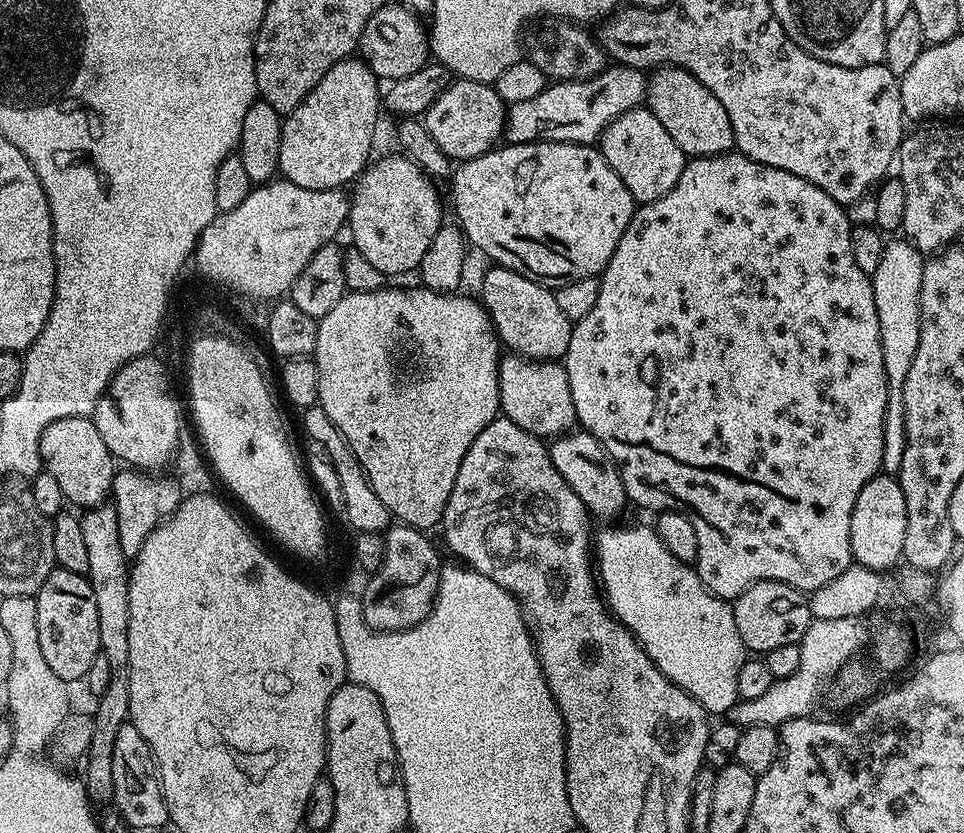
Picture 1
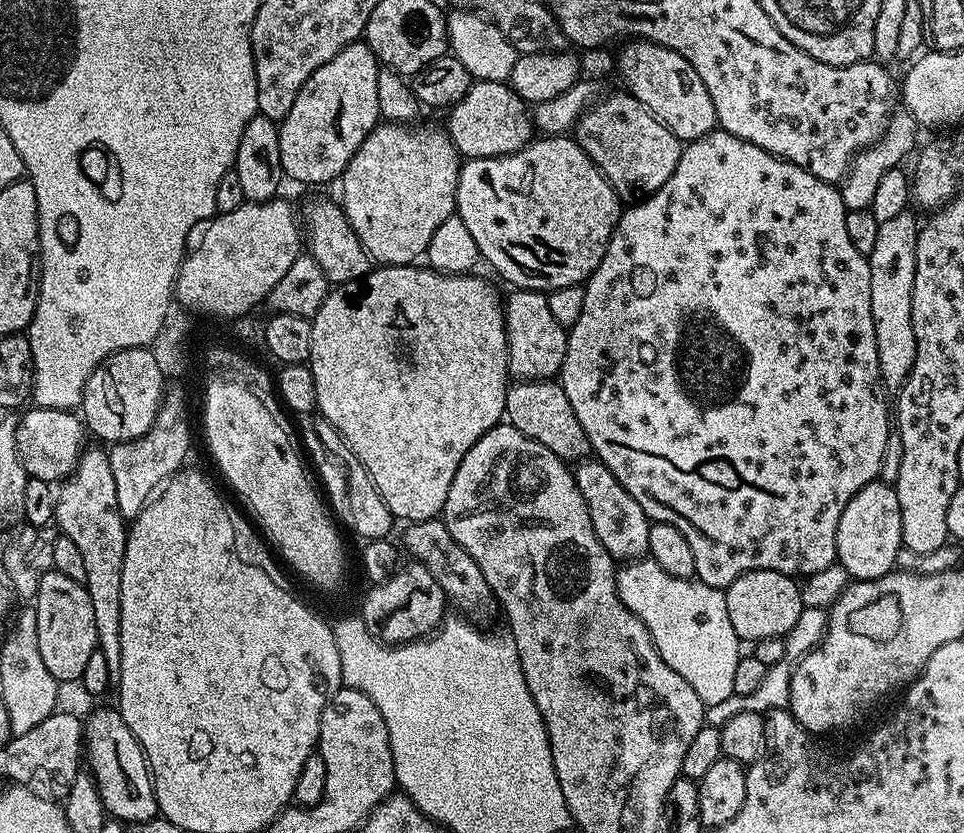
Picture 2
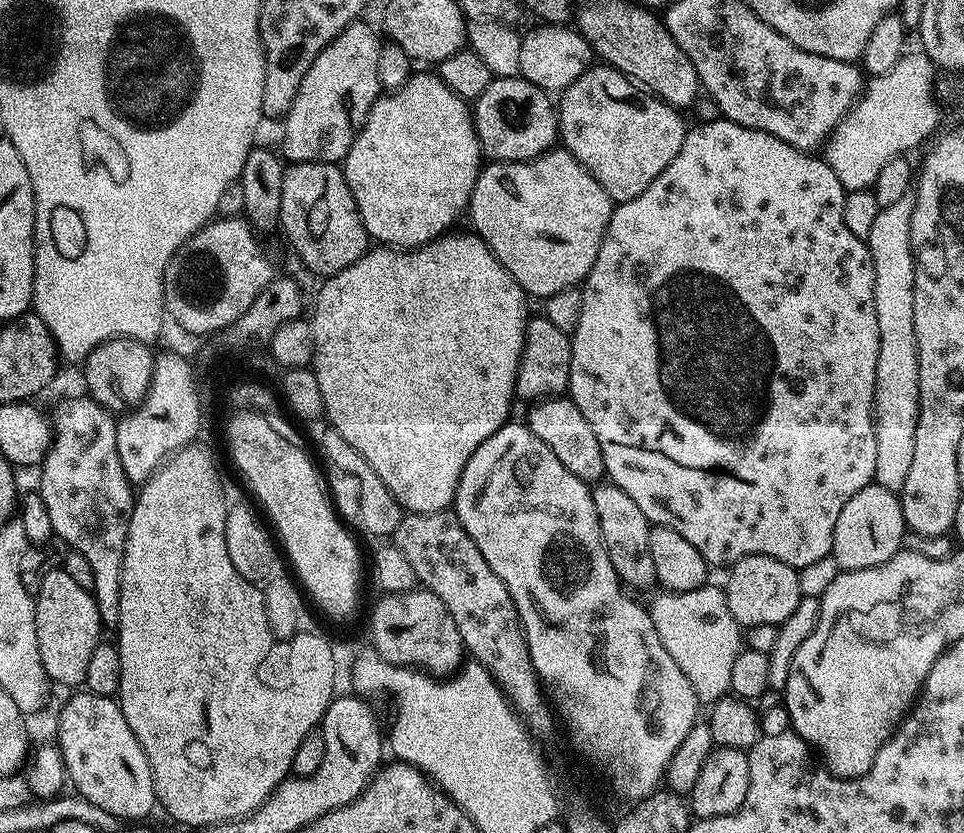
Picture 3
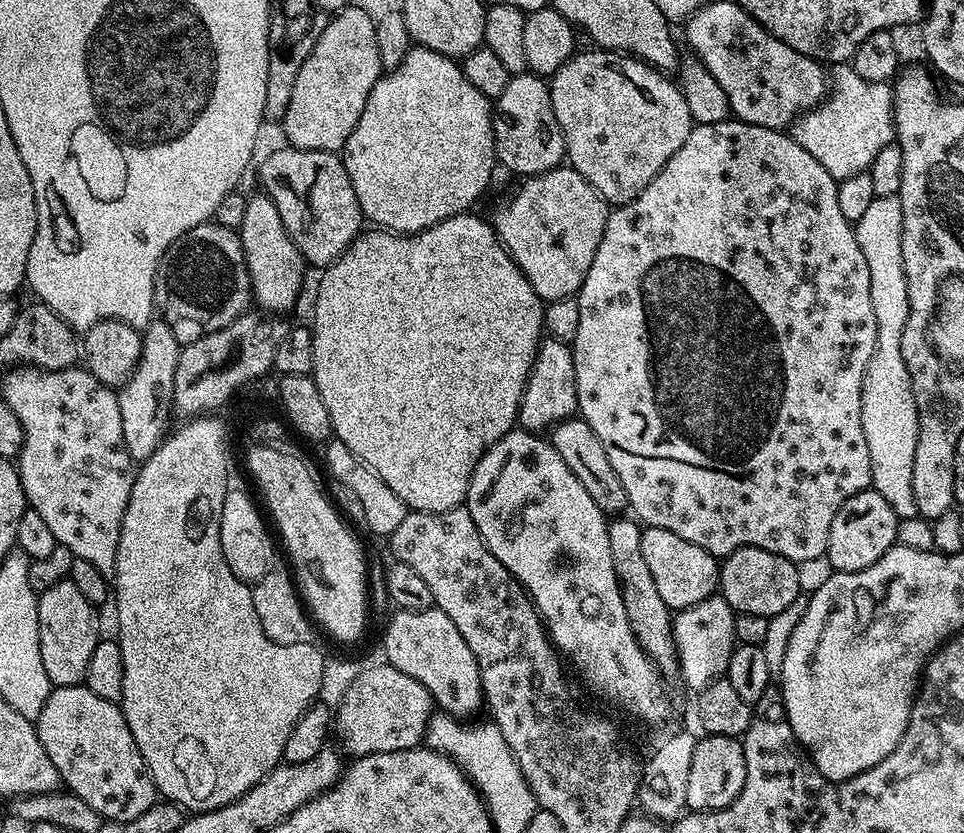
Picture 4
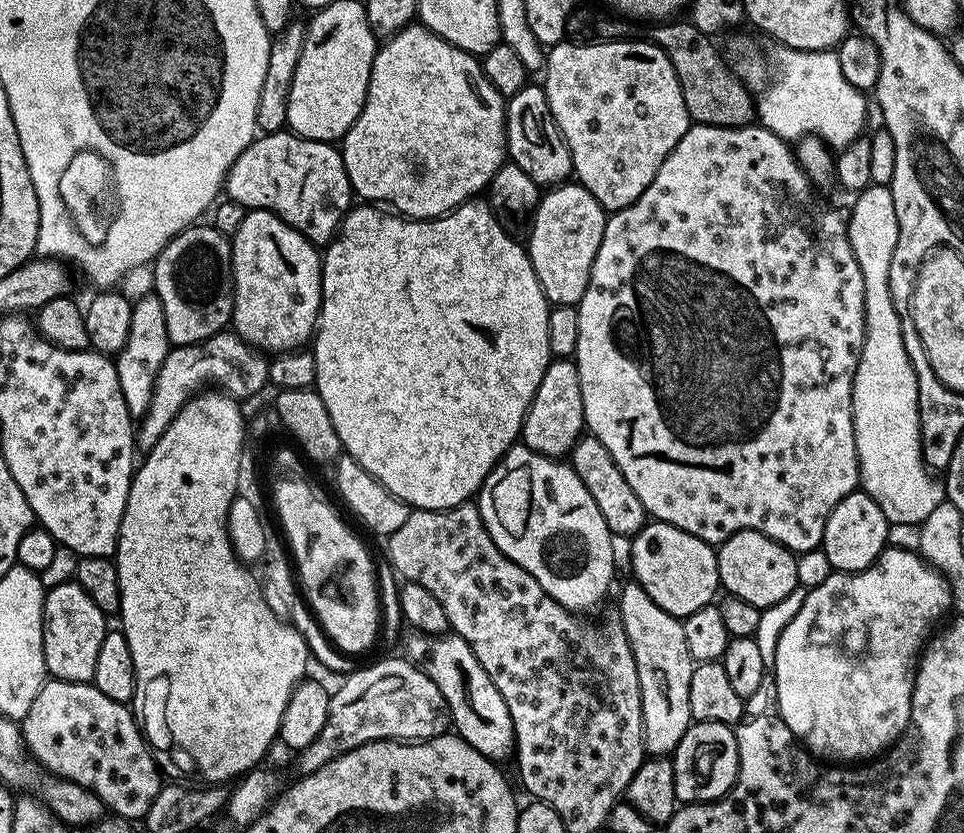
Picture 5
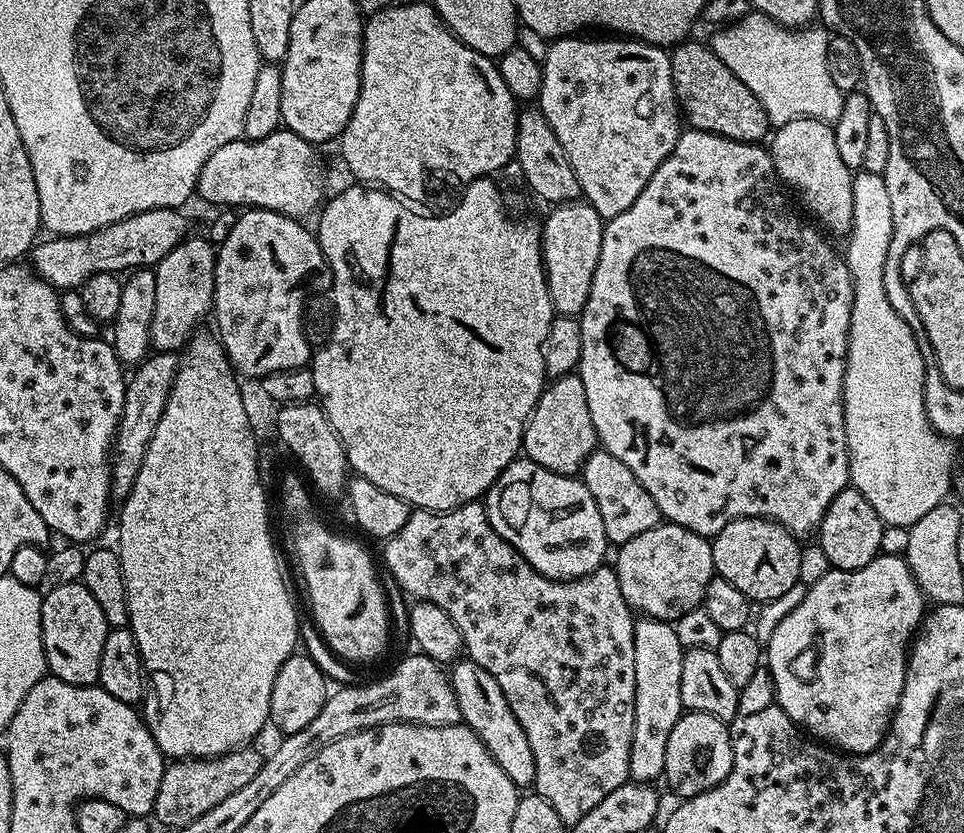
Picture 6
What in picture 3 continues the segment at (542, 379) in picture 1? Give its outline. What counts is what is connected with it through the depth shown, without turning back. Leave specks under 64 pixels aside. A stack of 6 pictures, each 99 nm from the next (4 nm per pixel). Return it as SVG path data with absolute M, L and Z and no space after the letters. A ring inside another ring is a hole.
M561 394L546 400L537 400L529 408L532 409L526 417L528 429L538 438L542 438L542 442L546 442L550 450L554 450L558 462L562 462L562 466L566 466L570 474L582 478L589 486L605 479L602 446L598 446L598 438L594 435L594 429L590 427L590 422L586 422L582 410L578 410L574 401L567 395Z

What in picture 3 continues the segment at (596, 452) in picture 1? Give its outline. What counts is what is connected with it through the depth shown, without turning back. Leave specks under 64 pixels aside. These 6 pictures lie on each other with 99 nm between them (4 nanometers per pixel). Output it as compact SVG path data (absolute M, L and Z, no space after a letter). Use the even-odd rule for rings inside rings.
M600 482L592 488L594 510L598 510L598 526L606 554L610 554L610 566L618 574L620 583L632 588L648 588L656 584L654 558L650 558L650 530L646 514L634 503L634 498L626 494L618 485L611 482Z

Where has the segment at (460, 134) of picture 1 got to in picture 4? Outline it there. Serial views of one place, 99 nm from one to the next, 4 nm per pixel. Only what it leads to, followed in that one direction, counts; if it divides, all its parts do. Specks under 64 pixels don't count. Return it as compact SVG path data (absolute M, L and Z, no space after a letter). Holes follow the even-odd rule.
M525 70L513 75L509 79L506 90L495 97L492 110L492 133L496 143L496 158L501 165L504 164L512 172L517 172L517 177L527 178L537 176L551 168L559 168L565 163L564 135L558 126L558 118L554 118L554 106L550 98L550 87L541 77Z

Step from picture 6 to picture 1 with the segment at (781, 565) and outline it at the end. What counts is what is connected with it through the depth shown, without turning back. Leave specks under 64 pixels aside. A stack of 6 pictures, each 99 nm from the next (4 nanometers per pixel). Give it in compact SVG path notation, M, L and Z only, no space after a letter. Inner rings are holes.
M773 580L758 582L747 588L731 605L731 610L744 647L752 654L766 654L778 646L799 644L813 619L805 593Z

